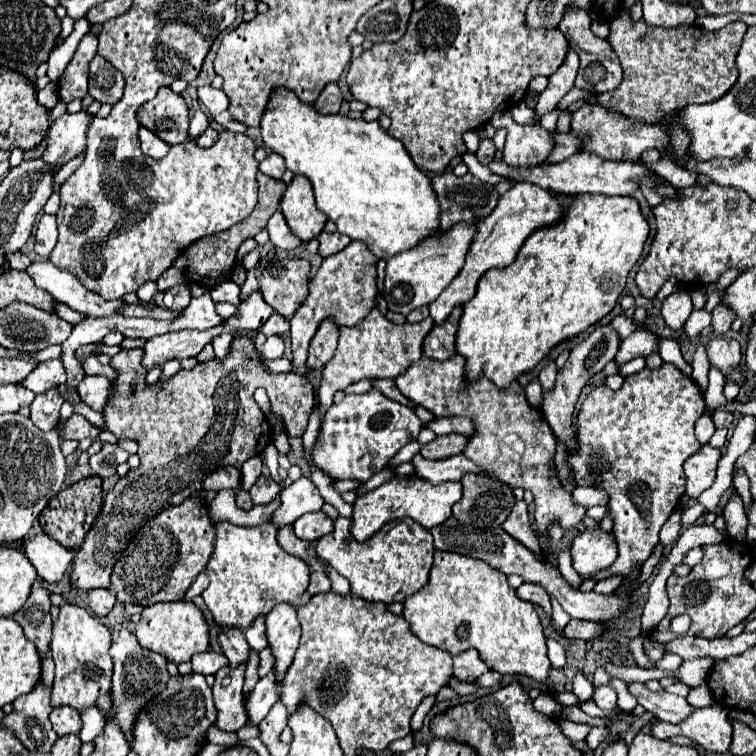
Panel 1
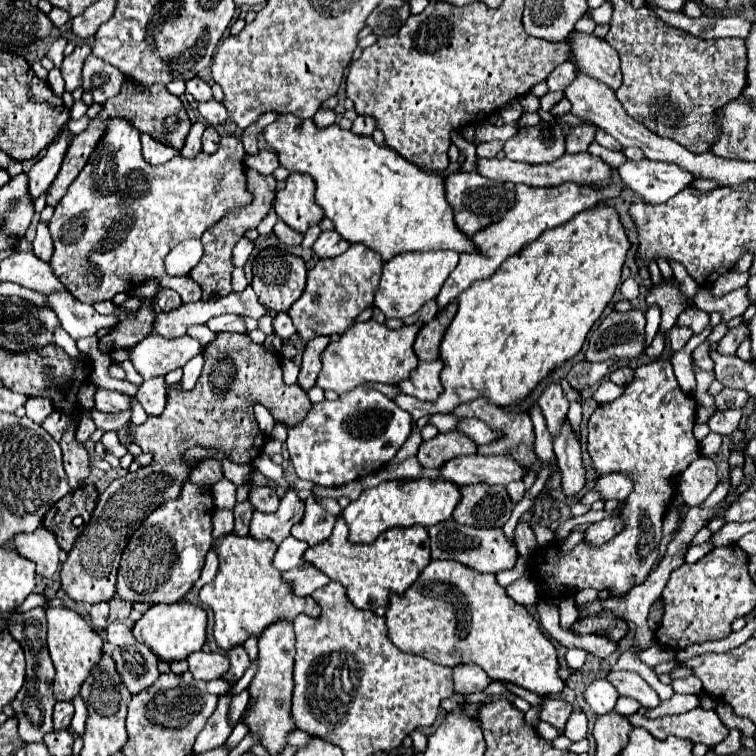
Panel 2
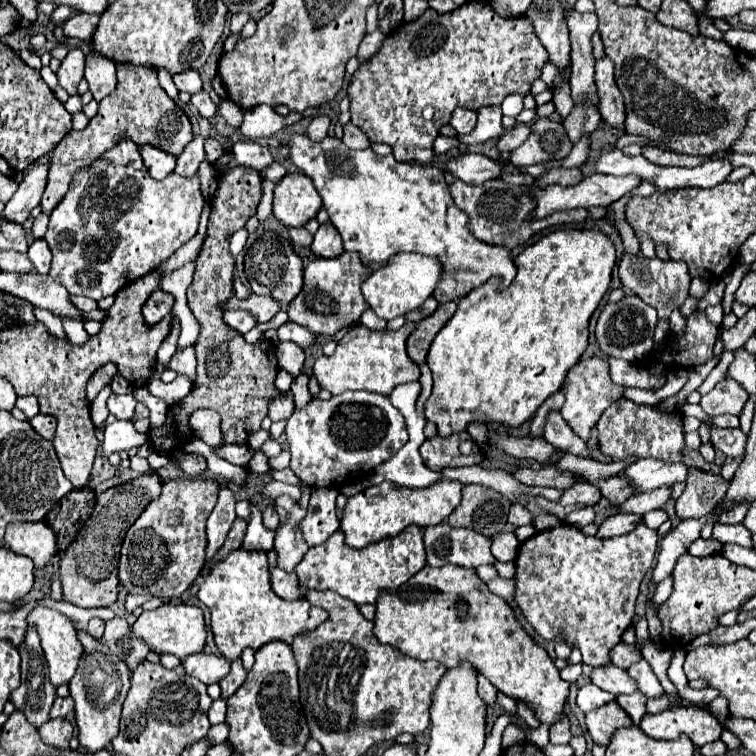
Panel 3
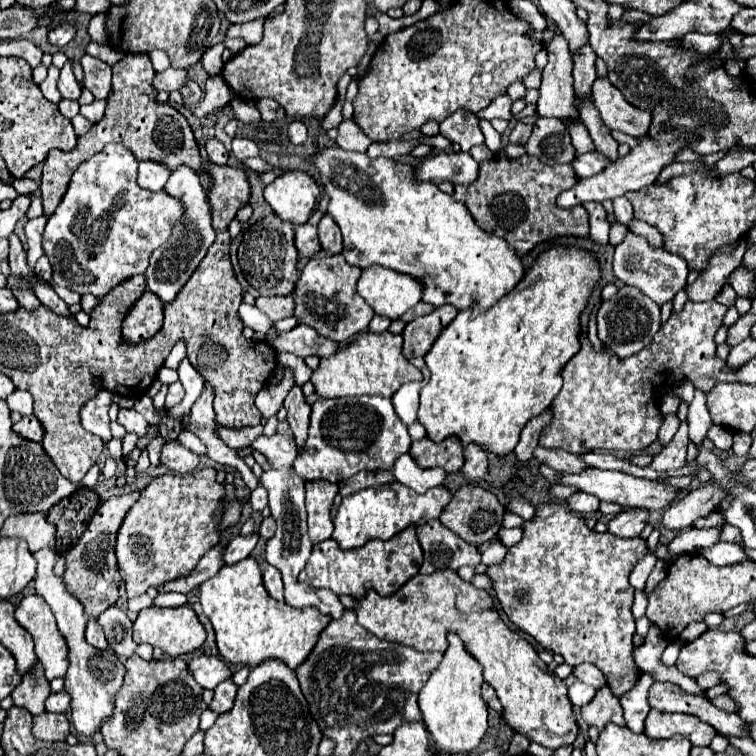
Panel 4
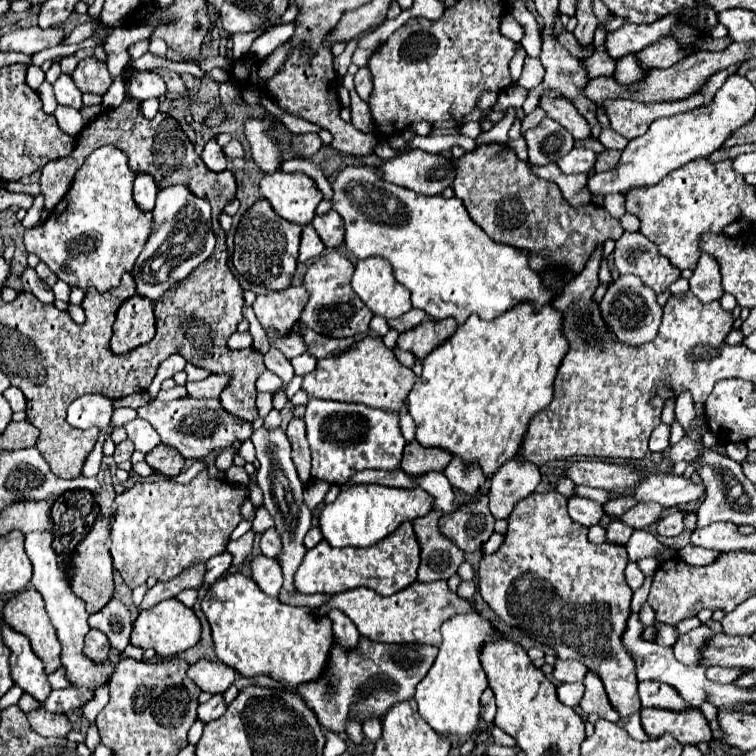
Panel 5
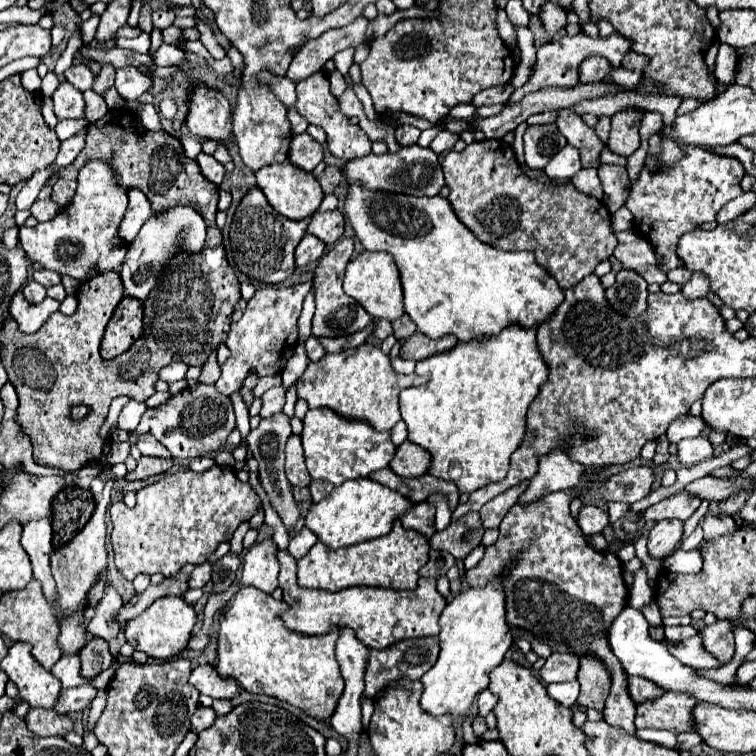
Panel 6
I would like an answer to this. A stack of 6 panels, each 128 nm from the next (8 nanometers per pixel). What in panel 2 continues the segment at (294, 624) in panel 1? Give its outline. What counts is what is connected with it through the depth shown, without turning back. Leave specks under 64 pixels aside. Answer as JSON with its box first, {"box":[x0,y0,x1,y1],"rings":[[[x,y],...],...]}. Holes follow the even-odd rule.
{"box":[246,624,294,752],"rings":[[[272,624],[260,634],[260,654],[258,654],[258,674],[250,684],[250,698],[254,698],[252,710],[246,716],[250,732],[256,732],[262,738],[262,744],[268,752],[282,752],[286,746],[286,734],[294,728],[290,718],[290,700],[292,700],[292,666],[294,666],[294,628],[292,624]]]}

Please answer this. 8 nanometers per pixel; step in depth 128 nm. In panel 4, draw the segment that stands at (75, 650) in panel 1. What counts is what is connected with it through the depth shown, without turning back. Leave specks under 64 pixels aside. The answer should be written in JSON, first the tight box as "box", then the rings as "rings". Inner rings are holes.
{"box":[16,596,68,678],"rings":[[[26,596],[16,608],[16,620],[34,638],[36,656],[44,664],[46,678],[64,678],[68,672],[68,644],[64,644],[52,610],[42,596]]]}

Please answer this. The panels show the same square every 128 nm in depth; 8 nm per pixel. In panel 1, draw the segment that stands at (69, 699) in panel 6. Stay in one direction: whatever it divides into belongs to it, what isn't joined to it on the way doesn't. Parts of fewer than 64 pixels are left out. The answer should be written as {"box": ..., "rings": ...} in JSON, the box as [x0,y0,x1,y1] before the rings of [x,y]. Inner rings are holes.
{"box":[50,706,82,736],"rings":[[[62,706],[62,708],[54,708],[50,714],[50,722],[56,730],[58,736],[66,736],[66,734],[78,734],[82,730],[82,720],[80,714],[70,708],[70,706]]]}

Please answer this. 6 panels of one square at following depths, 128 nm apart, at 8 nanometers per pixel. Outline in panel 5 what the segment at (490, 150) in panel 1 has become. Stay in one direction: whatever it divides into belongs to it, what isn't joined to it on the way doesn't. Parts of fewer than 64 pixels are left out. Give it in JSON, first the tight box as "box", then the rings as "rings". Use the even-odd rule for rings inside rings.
{"box":[522,108,546,134],"rings":[[[536,108],[532,114],[526,114],[526,116],[522,118],[522,134],[524,134],[526,130],[530,130],[530,128],[536,128],[536,126],[542,122],[544,116],[546,116],[546,114],[544,114],[542,108]]]}

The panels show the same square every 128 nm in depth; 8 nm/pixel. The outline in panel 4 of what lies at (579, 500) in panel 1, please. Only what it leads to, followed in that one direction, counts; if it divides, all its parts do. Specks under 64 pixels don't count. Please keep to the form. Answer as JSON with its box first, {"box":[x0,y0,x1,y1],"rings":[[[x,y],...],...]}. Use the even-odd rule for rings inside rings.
{"box":[650,422,688,472],"rings":[[[682,422],[672,442],[660,454],[652,458],[650,468],[658,472],[684,468],[686,466],[686,446],[688,446],[688,422]]]}

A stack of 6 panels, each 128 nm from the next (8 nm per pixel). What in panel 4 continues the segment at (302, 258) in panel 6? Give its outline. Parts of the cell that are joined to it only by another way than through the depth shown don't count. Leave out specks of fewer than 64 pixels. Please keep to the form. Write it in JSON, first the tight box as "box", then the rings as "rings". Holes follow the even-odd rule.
{"box":[294,224,320,258],"rings":[[[312,224],[296,226],[294,232],[296,232],[294,244],[296,244],[296,250],[298,250],[300,256],[312,258],[320,252],[320,242],[318,242],[318,236],[316,236],[316,228]]]}

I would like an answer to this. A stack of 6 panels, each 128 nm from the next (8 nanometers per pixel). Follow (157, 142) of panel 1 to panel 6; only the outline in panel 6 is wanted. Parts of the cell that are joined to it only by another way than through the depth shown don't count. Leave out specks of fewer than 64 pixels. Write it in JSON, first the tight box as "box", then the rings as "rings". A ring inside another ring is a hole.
{"box":[118,188,152,242],"rings":[[[130,188],[128,198],[130,198],[128,212],[118,230],[120,238],[124,242],[132,242],[136,238],[136,234],[140,232],[142,224],[152,216],[152,206],[148,204],[148,198],[140,192],[140,188]]]}

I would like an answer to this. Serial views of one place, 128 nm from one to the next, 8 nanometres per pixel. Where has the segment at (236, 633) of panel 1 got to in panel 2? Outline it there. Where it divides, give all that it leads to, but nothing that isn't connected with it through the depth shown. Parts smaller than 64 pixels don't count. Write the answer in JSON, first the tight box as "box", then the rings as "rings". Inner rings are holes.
{"box":[222,646,250,684],"rings":[[[240,646],[240,648],[232,648],[232,652],[228,652],[228,660],[230,660],[230,670],[228,670],[222,678],[228,680],[230,684],[234,684],[234,682],[238,682],[240,676],[248,670],[250,658],[248,658],[244,646]]]}

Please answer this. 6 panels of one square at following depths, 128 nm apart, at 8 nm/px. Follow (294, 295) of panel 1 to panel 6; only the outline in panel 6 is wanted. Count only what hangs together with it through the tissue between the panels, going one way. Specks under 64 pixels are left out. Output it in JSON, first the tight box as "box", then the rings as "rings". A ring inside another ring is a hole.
{"box":[230,188,308,284],"rings":[[[260,188],[250,190],[240,206],[236,208],[234,222],[230,228],[230,246],[234,264],[240,272],[244,272],[248,278],[262,282],[262,284],[280,284],[286,278],[292,276],[296,264],[294,264],[294,250],[302,236],[306,234],[308,220],[288,220],[280,216],[266,200]]]}

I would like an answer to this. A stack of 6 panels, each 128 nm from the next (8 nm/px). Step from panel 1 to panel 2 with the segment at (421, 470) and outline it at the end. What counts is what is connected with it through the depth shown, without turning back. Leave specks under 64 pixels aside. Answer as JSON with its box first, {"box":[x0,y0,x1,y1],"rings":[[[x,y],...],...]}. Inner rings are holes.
{"box":[440,456,524,486],"rings":[[[456,456],[456,460],[450,460],[440,468],[440,478],[452,480],[454,484],[474,484],[474,482],[486,482],[486,484],[502,484],[508,486],[514,480],[524,478],[524,470],[508,456]]]}

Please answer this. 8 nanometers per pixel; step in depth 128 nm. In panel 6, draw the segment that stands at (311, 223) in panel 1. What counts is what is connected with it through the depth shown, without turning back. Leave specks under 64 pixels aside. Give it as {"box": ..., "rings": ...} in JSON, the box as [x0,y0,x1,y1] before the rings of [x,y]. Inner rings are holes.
{"box":[256,162,324,220],"rings":[[[290,162],[270,164],[270,166],[262,168],[262,170],[258,170],[258,172],[256,172],[256,178],[258,178],[258,188],[264,192],[264,196],[266,196],[268,202],[270,202],[270,206],[272,206],[278,214],[282,214],[282,216],[286,216],[286,218],[290,218],[290,220],[310,218],[310,216],[318,210],[318,206],[320,206],[320,202],[322,202],[322,198],[324,198],[324,192],[322,192],[322,188],[320,188],[318,180],[316,180],[310,172],[304,172],[304,170],[296,168],[296,166],[290,164]]]}

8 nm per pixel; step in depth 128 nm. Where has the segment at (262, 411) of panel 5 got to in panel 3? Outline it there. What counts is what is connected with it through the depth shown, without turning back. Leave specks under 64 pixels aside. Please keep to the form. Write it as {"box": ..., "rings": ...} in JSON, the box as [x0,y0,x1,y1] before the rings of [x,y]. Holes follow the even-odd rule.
{"box":[268,342,304,422],"rings":[[[280,342],[276,346],[276,356],[278,356],[278,364],[280,368],[288,370],[292,376],[298,376],[302,372],[302,364],[304,364],[304,352],[300,346],[288,342]],[[288,392],[284,398],[276,398],[270,402],[270,408],[268,408],[268,416],[272,422],[278,422],[278,420],[288,420],[288,416],[292,416],[294,412],[294,402],[292,402],[292,394]]]}

